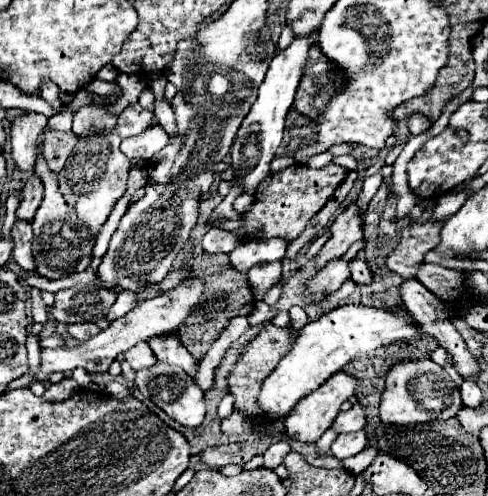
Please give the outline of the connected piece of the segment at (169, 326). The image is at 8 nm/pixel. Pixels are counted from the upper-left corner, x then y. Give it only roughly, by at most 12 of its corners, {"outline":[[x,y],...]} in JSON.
{"outline":[[205,283],[137,305],[79,347],[41,349],[39,381],[83,367],[105,373],[137,341],[175,331]]}

